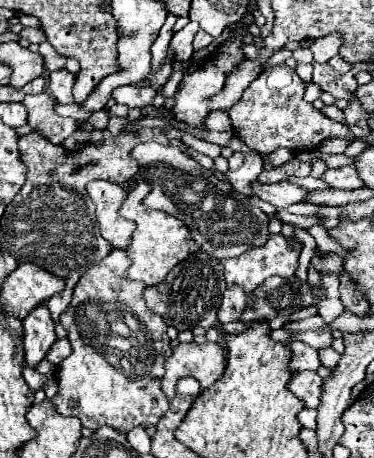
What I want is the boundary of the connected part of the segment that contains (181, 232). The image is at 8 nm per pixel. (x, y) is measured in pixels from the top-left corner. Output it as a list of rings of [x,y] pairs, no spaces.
[[[145,182],[143,184],[137,184],[129,192],[129,196],[125,198],[125,202],[121,204],[119,212],[121,212],[123,218],[131,218],[137,224],[137,228],[133,232],[131,246],[127,250],[129,252],[129,258],[131,258],[131,268],[127,270],[127,274],[129,274],[131,280],[141,280],[147,286],[155,286],[155,284],[159,284],[167,276],[167,272],[175,264],[179,264],[187,256],[199,252],[201,246],[191,238],[187,226],[179,218],[169,216],[167,212],[161,212],[161,210],[147,210],[145,208],[143,198],[149,194],[149,190],[151,190],[149,184],[145,184]]]

